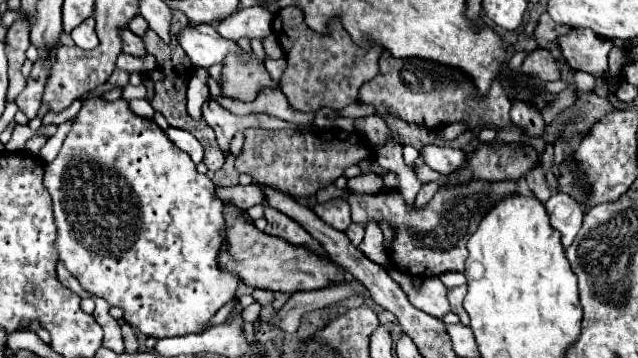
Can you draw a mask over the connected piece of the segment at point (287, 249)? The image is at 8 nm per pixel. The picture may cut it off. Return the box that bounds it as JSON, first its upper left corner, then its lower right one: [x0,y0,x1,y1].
[217,208,345,292]

